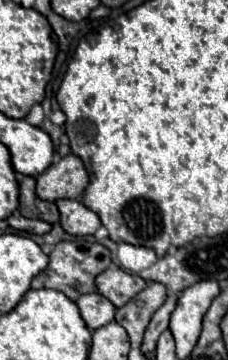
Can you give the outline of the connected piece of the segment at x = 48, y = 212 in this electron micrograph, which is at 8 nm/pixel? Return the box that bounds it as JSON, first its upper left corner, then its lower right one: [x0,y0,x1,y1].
[19,176,59,224]

